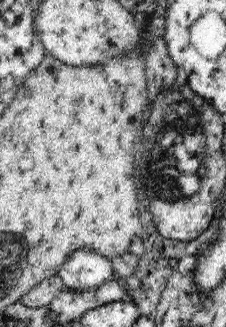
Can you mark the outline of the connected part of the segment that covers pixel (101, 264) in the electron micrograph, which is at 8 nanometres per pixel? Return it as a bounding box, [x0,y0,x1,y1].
[58,251,114,293]

